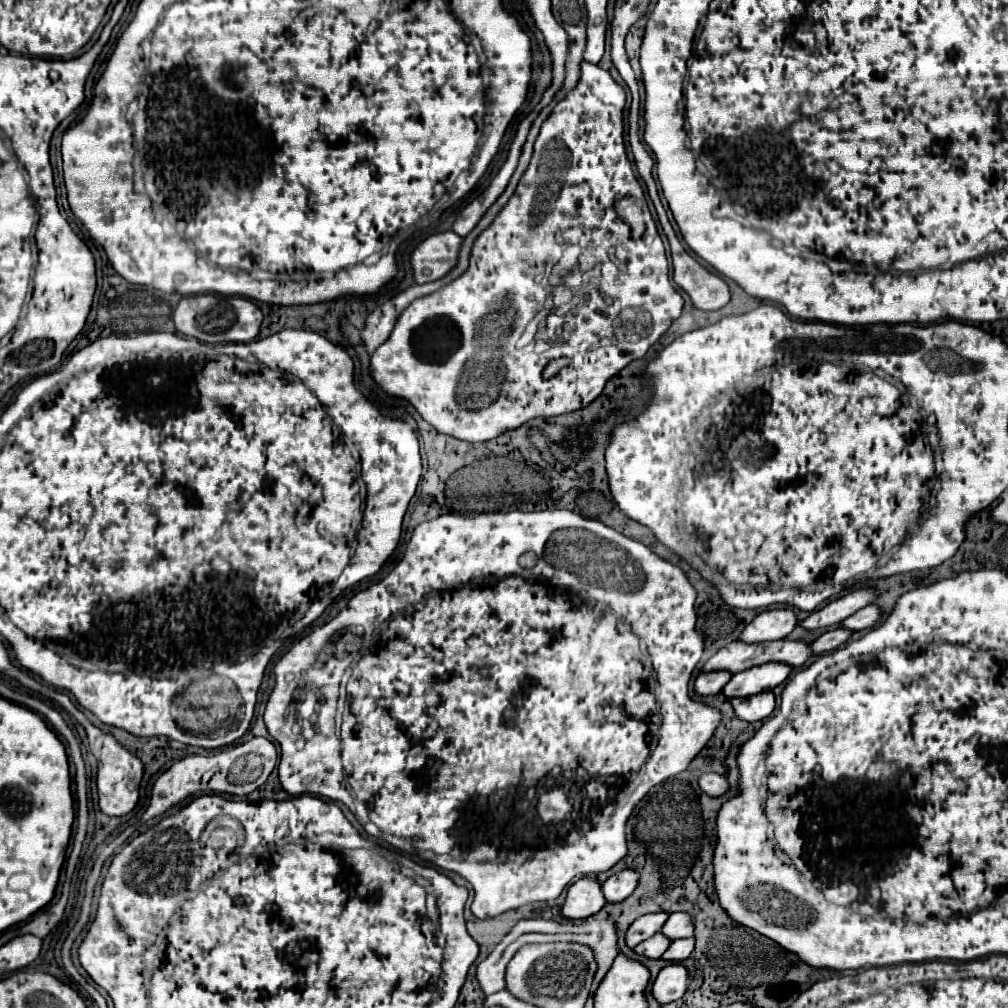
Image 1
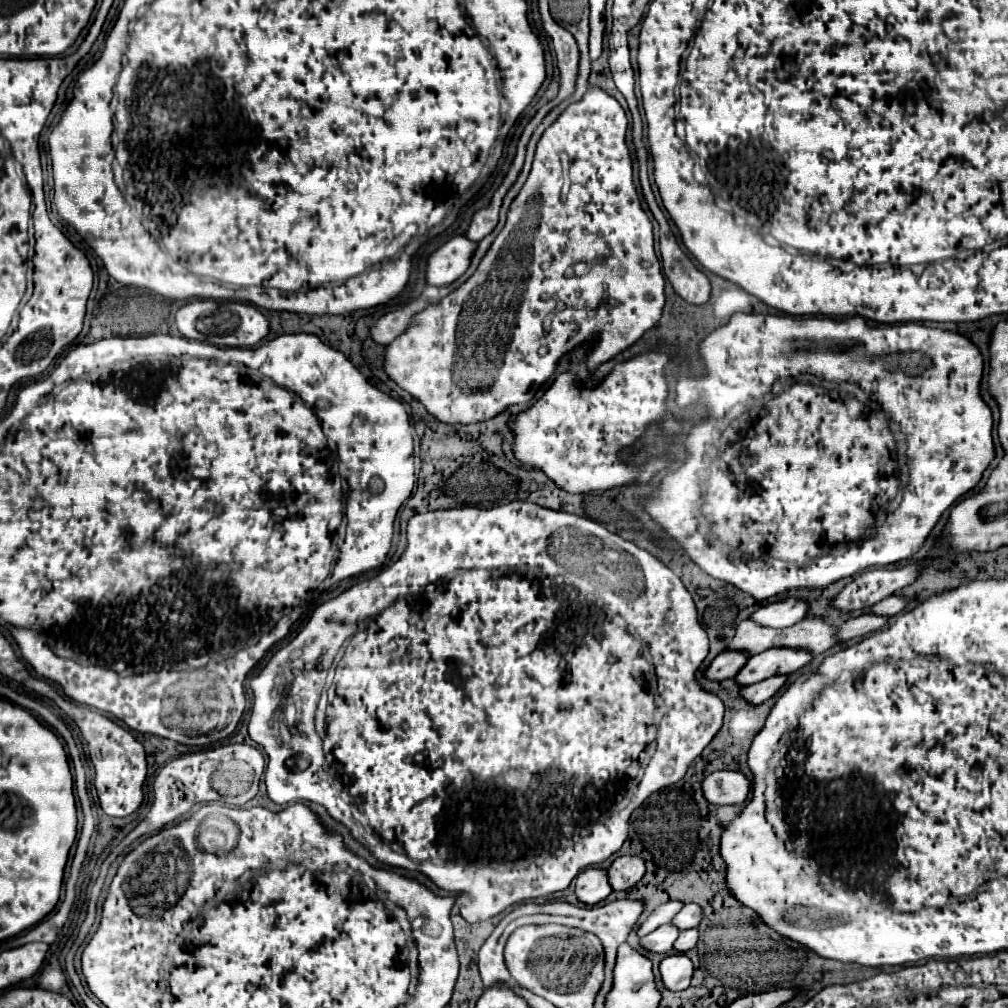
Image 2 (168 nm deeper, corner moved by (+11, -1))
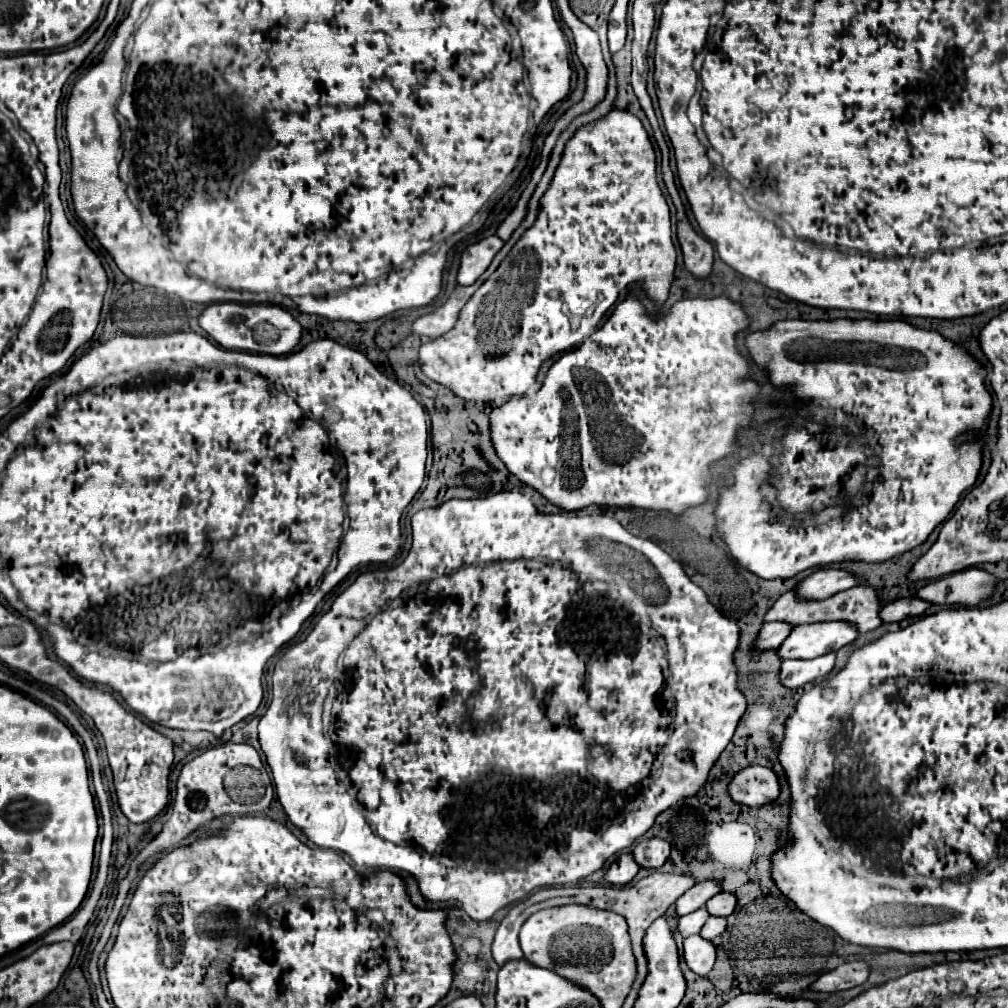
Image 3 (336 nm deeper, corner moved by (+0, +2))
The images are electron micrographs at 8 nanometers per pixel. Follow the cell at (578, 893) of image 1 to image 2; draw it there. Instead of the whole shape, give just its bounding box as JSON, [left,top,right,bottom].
[577,869,611,905]

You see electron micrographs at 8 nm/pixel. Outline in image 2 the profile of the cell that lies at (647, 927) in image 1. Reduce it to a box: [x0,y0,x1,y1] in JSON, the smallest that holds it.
[639,901,683,937]

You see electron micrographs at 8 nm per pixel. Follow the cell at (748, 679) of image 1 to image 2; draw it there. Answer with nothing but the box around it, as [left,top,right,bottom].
[735,647,813,685]

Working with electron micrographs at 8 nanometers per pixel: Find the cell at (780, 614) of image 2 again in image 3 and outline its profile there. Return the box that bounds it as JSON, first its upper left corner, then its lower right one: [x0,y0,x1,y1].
[796,570,858,600]

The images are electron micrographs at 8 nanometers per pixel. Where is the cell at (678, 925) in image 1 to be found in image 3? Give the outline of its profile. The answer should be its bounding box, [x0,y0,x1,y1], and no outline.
[706,892,736,916]

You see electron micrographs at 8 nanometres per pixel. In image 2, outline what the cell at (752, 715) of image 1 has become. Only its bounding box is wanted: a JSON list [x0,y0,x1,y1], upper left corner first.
[743,675,787,705]

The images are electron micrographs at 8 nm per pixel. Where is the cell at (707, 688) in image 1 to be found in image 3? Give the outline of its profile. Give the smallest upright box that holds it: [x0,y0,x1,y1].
[754,622,792,652]

